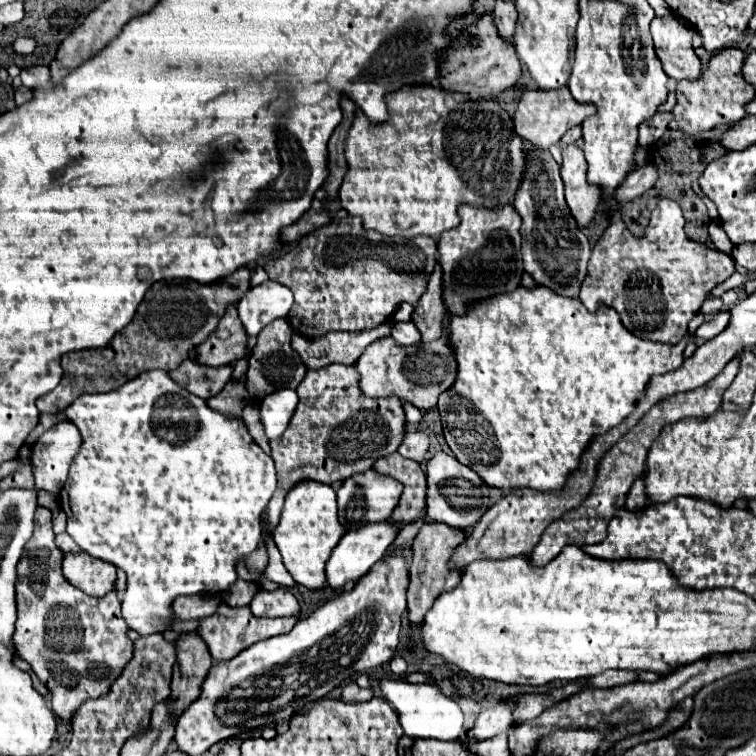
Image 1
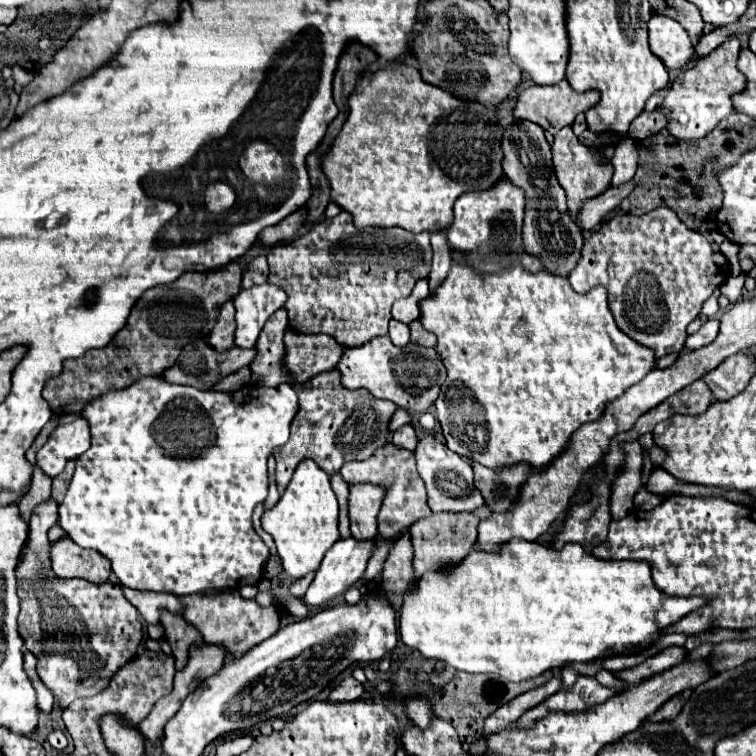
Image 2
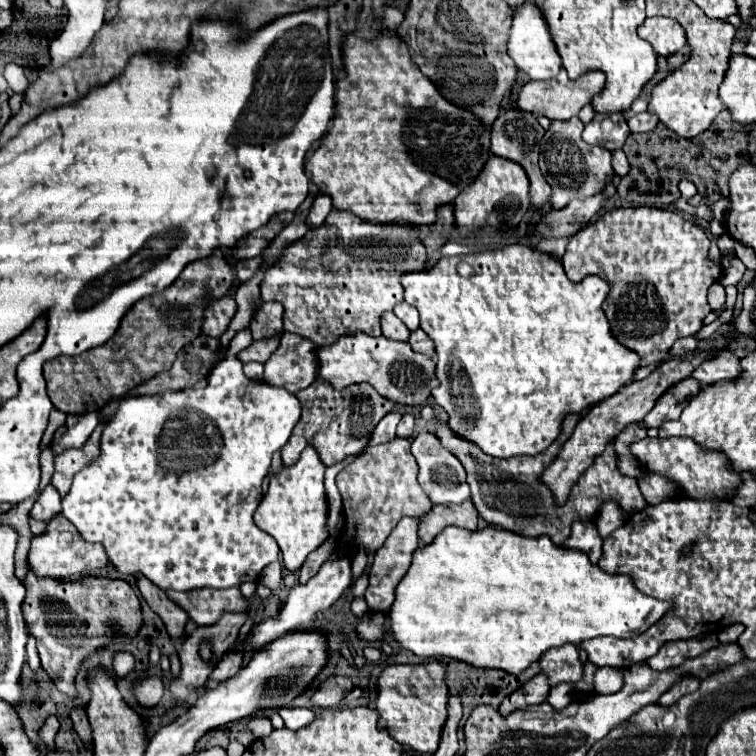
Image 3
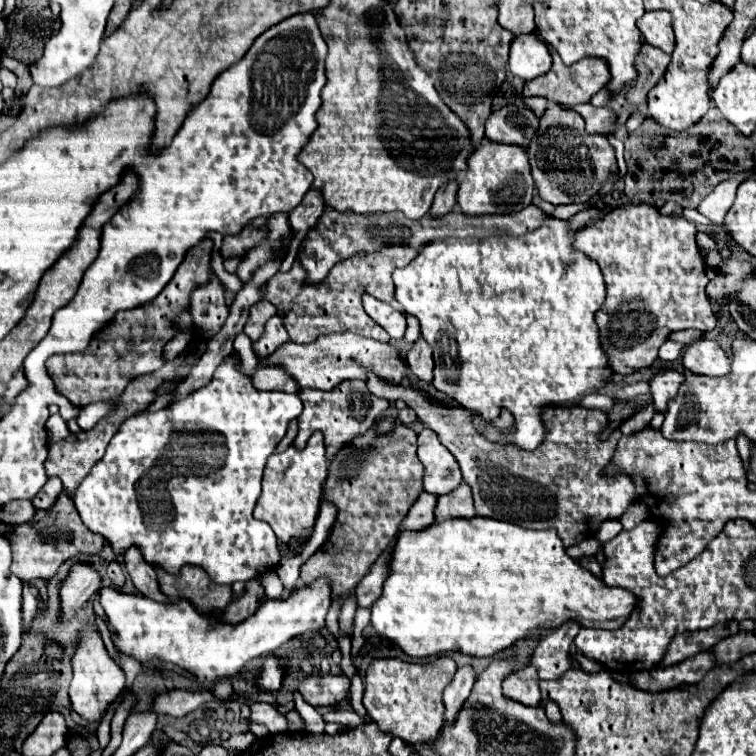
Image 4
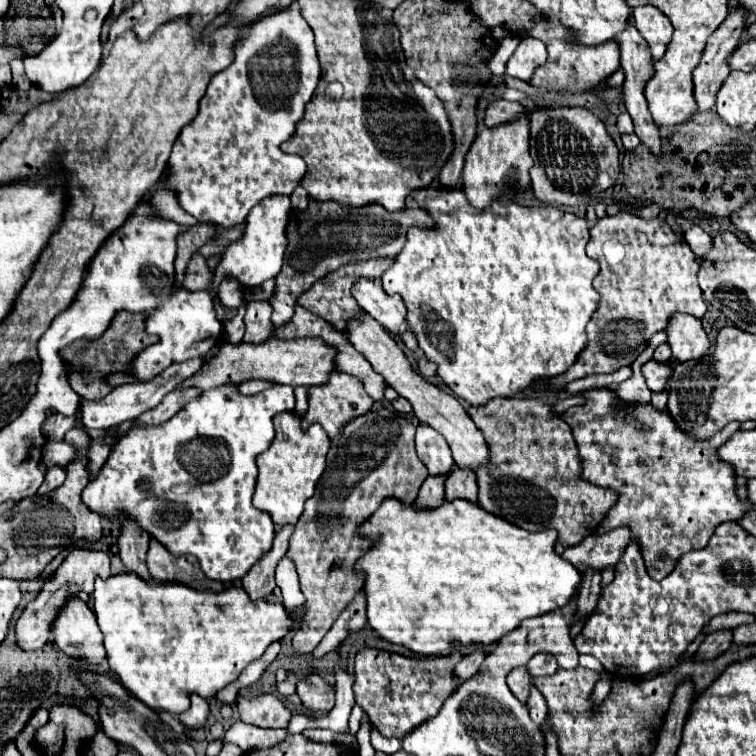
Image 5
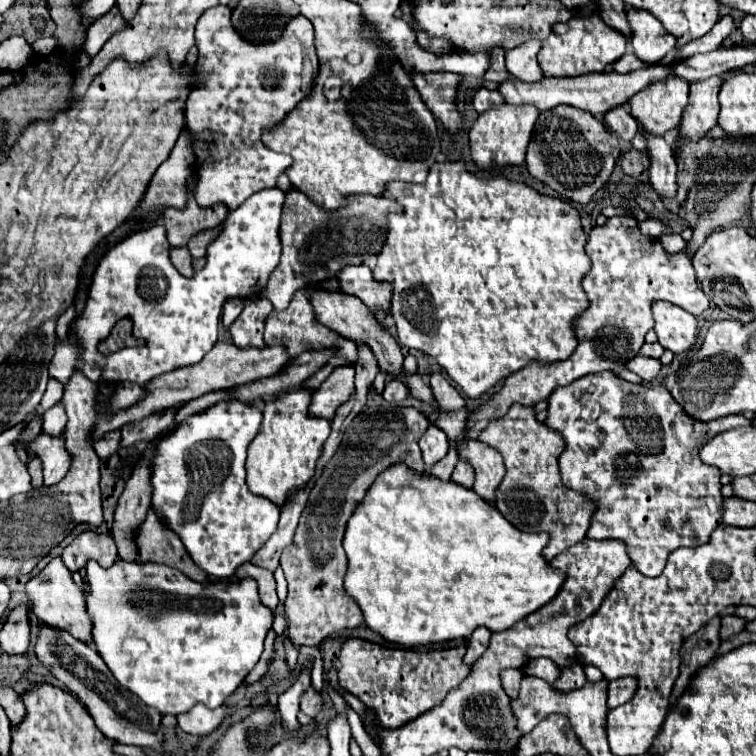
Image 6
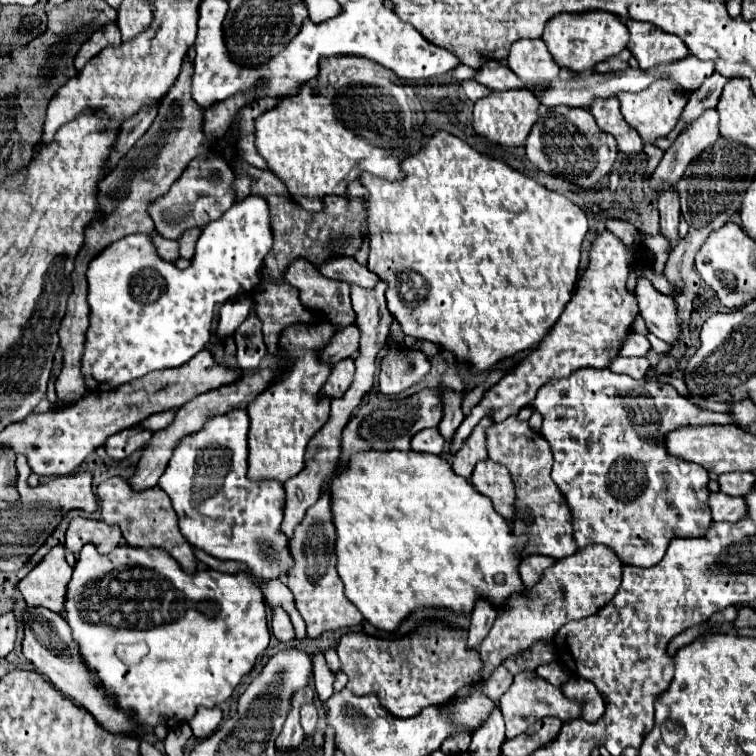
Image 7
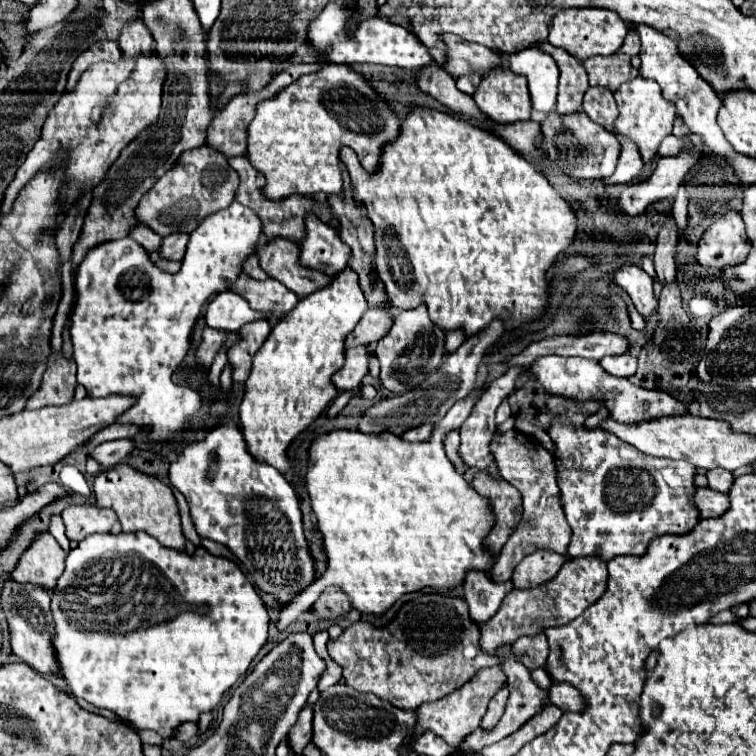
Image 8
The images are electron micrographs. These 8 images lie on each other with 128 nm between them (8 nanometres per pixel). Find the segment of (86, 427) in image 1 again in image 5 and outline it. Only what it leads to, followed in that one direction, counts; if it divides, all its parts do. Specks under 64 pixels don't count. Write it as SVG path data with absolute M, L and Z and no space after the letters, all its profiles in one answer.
M226 384L226 386L218 386L218 388L210 388L210 390L204 390L198 398L190 400L176 416L172 416L168 422L160 424L160 426L134 426L130 428L112 448L108 460L104 462L102 470L98 472L96 478L92 478L92 482L88 482L88 486L82 490L82 502L96 514L100 516L106 516L108 520L118 520L120 524L124 520L134 520L138 522L138 526L142 530L146 530L152 538L156 538L170 554L174 556L184 556L186 552L188 554L194 554L198 560L200 560L200 568L202 572L212 578L212 580L220 580L220 582L234 582L234 580L240 580L242 576L248 574L248 570L258 562L262 560L270 548L272 548L272 540L274 540L274 524L270 522L270 516L268 514L262 514L260 510L256 510L252 506L252 496L254 496L254 486L256 486L256 478L258 478L258 466L256 466L256 456L262 454L264 450L270 448L272 440L274 440L274 424L272 424L272 418L280 412L290 412L294 410L294 404L296 404L296 398L294 398L294 390L292 386L282 386L282 384L274 384L272 388L268 390L262 390L258 392L256 396L242 396L238 392L238 386L236 384Z

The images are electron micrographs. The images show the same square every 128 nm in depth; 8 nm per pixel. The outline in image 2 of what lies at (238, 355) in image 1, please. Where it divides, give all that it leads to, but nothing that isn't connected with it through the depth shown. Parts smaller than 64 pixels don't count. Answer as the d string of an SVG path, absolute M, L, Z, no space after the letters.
M226 302L226 306L222 306L222 310L220 310L214 330L208 336L208 344L218 352L230 350L230 348L234 348L234 332L236 332L234 304Z

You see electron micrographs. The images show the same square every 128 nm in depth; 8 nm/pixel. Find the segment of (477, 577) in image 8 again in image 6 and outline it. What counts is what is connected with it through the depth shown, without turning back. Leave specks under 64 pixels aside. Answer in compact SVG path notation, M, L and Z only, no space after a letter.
M478 628L472 636L470 636L470 644L468 644L468 650L466 650L466 656L464 656L464 664L474 664L482 654L484 650L488 648L488 642L490 642L490 632L486 628Z

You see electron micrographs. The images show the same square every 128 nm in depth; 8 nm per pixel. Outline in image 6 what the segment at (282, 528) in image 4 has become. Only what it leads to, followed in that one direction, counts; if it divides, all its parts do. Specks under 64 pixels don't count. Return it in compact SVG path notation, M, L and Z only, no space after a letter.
M294 390L282 398L264 406L264 422L260 434L252 440L246 460L248 488L256 496L264 496L282 508L292 492L304 488L314 472L316 462L322 456L322 446L330 434L330 422L324 418L312 418L308 414L312 390Z

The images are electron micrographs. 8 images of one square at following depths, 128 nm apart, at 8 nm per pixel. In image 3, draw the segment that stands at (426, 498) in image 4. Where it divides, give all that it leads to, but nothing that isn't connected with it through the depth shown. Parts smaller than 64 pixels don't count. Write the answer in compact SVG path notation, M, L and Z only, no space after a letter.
M402 518L402 522L398 522L396 530L384 542L384 546L374 554L374 562L370 566L370 586L364 594L364 598L372 610L378 610L378 612L390 610L390 606L394 602L394 590L396 590L398 582L402 580L402 574L408 572L408 568L412 564L412 554L418 546L420 546L420 542L418 542L418 518Z

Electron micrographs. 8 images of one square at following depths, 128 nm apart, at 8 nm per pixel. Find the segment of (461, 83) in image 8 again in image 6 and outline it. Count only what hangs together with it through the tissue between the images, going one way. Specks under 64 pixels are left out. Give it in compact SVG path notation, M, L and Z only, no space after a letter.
M480 88L476 90L476 96L474 96L474 108L478 114L494 108L494 106L500 106L504 104L504 98L500 92L492 92L492 90L486 90L486 88Z

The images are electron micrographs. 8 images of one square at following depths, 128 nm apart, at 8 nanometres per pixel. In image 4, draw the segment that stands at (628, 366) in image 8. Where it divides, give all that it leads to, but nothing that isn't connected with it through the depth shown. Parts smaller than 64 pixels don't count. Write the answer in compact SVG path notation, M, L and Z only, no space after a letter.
M662 372L658 376L654 376L650 380L650 392L654 398L654 410L656 412L666 412L668 410L668 402L672 398L676 398L680 384L684 382L684 376L678 372Z

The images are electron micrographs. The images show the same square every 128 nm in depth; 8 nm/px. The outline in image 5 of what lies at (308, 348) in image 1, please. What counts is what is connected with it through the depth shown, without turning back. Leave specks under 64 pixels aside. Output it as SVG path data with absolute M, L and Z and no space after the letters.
M248 380L248 382L242 382L242 384L238 386L238 390L240 390L242 394L246 394L246 396L252 396L252 394L258 394L260 390L270 388L270 386L272 386L272 382L266 382L266 380Z

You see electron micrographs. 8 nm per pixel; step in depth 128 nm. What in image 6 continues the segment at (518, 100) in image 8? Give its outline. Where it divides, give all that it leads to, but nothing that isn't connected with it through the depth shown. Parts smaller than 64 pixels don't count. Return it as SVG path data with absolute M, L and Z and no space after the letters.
M502 104L498 108L488 110L486 114L480 114L470 130L470 154L476 168L492 170L506 166L522 166L526 162L526 148L536 118L538 110L534 106L512 106L512 104Z

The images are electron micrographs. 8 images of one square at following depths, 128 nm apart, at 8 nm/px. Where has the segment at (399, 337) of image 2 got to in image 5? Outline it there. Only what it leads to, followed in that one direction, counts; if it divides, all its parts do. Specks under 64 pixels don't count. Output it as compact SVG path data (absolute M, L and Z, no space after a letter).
M366 278L358 280L352 290L356 302L376 320L384 326L386 332L398 334L402 328L402 322L406 322L406 306L402 298L390 296L378 286L376 282L370 282Z

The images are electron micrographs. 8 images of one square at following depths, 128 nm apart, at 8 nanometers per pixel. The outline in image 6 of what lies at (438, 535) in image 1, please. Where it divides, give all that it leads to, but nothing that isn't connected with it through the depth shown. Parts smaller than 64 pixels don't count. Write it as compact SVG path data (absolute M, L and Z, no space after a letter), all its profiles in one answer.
M458 462L452 474L452 482L464 486L464 488L472 488L474 482L474 470L470 466L466 466L466 462Z

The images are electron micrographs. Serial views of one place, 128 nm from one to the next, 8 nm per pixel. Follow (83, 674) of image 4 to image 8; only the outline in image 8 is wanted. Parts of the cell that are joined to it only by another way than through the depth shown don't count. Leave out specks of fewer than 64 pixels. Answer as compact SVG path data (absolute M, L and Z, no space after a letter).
M40 534L32 546L24 552L12 578L20 584L36 584L54 590L56 580L64 572L66 552L54 540L52 534Z

